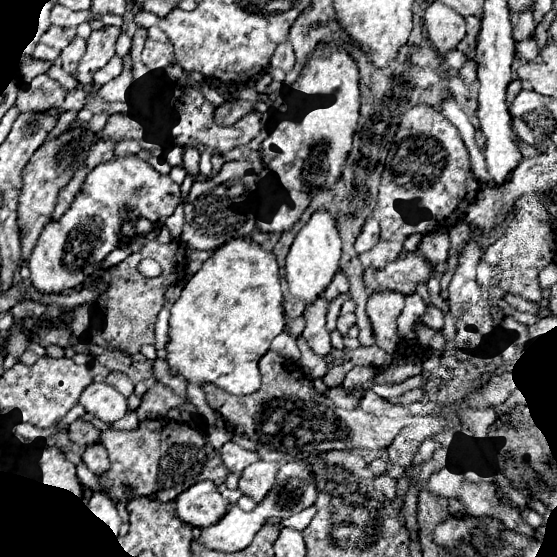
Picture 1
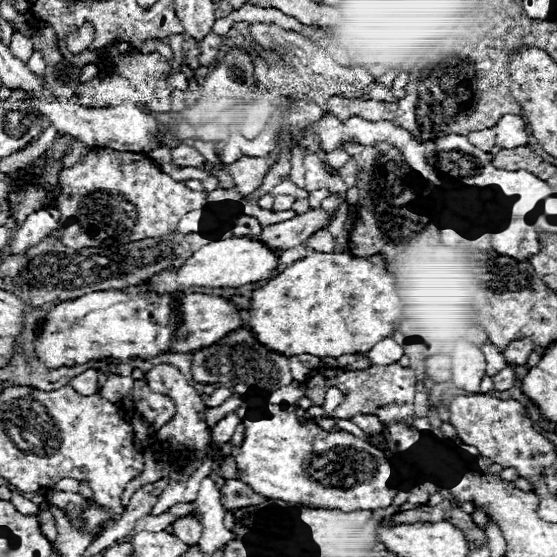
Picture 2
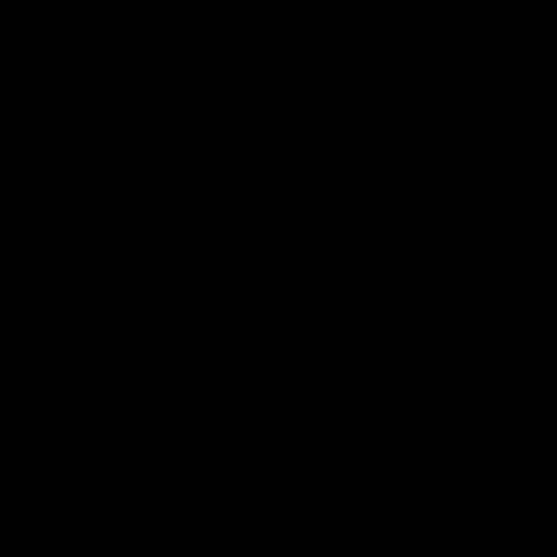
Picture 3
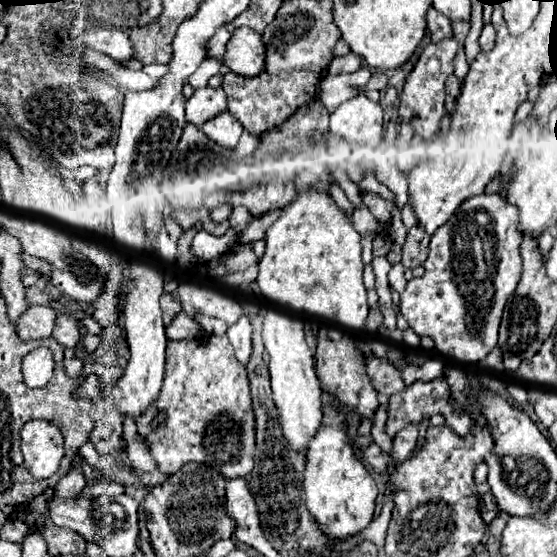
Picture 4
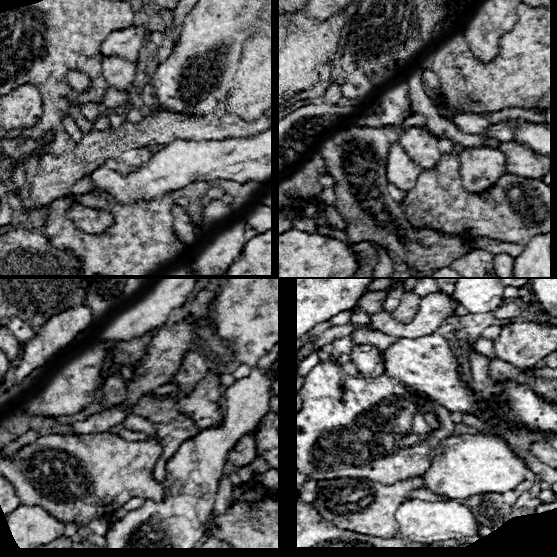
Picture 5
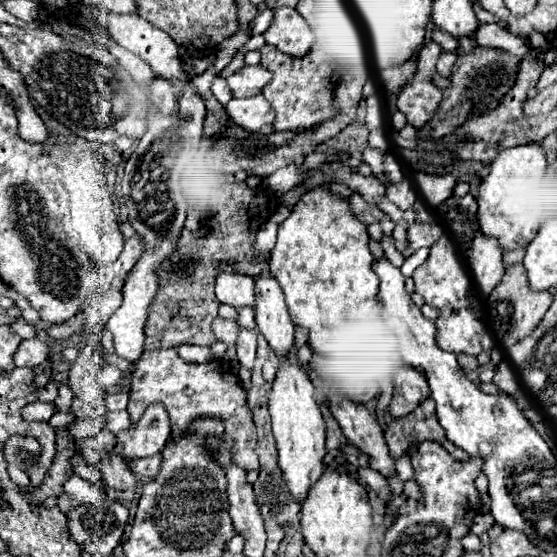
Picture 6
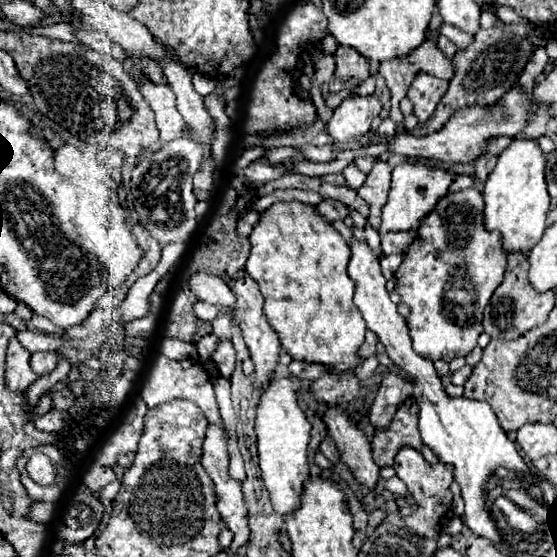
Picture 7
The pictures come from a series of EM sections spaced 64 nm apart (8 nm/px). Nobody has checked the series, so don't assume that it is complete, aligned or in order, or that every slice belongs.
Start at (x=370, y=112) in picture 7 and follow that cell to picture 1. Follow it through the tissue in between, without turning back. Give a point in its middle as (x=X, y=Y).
(x=106, y=403)

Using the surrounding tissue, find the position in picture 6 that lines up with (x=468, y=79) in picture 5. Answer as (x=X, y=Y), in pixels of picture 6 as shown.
(x=195, y=12)

